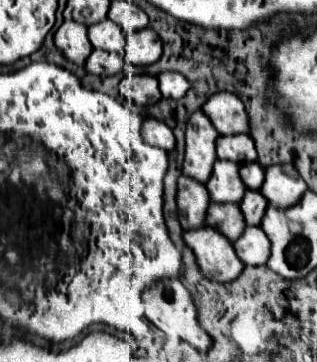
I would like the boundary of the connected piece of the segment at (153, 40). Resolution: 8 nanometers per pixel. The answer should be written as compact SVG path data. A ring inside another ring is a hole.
M142 28L126 38L124 60L136 66L154 64L162 56L162 40L152 28Z

